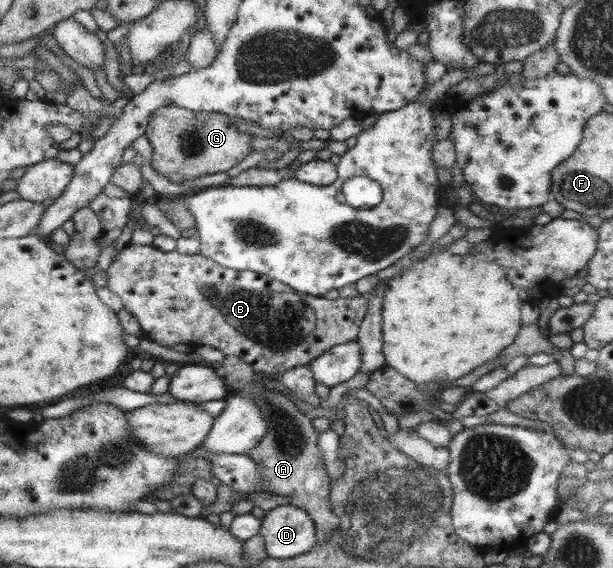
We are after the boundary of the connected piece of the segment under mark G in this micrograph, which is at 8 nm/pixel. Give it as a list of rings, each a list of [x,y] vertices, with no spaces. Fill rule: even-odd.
[[[171,104],[157,108],[151,112],[144,133],[154,151],[152,168],[180,184],[186,179],[226,172],[254,151],[249,144],[252,135],[239,131],[235,123],[237,118],[221,112],[193,111]]]

